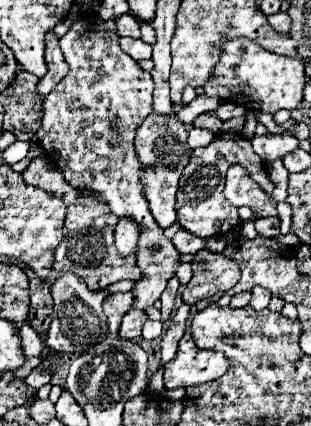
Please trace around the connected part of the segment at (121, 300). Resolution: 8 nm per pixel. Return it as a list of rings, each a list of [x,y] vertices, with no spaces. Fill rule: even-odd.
[[[130,292],[106,296],[106,300],[104,300],[104,314],[108,318],[108,326],[110,326],[112,334],[118,332],[122,316],[132,308],[132,300],[134,300],[134,296]]]

